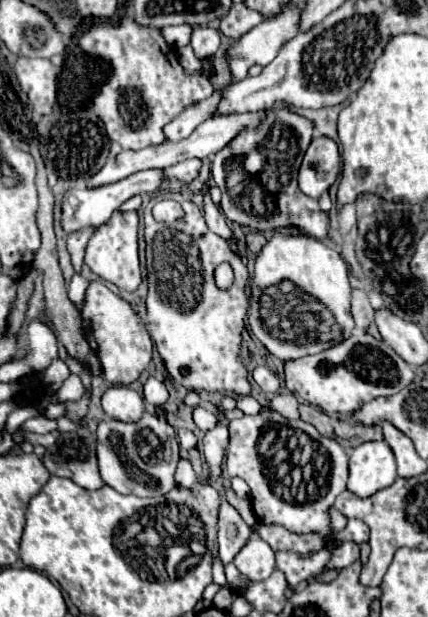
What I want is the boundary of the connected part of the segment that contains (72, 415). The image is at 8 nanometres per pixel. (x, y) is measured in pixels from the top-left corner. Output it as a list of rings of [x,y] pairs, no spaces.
[[[85,393],[83,399],[79,399],[79,401],[69,401],[69,403],[65,403],[65,417],[71,419],[73,423],[83,421],[85,415],[87,415],[87,405],[89,405],[89,395],[87,395],[87,393]]]

